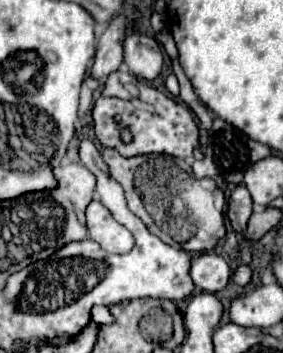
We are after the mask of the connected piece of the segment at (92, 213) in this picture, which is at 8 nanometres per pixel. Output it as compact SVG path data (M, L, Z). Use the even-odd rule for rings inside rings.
M92 200L86 208L88 236L98 242L108 254L126 254L134 246L134 238L128 228L116 222L110 210L100 202Z

